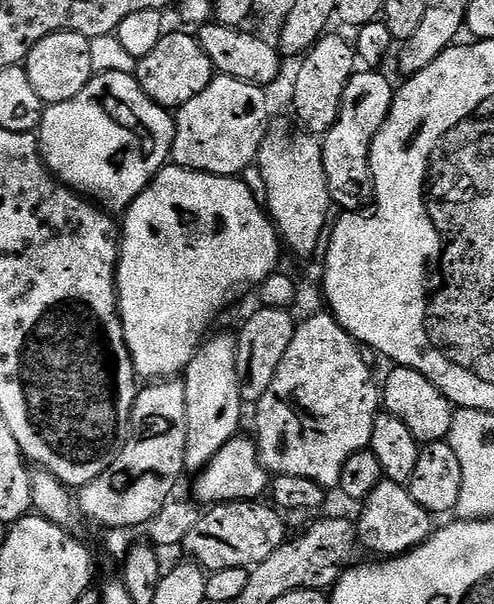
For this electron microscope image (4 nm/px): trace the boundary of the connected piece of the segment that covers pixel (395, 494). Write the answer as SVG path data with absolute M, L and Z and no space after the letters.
M385 479L363 501L361 515L355 518L354 524L359 544L363 548L365 545L370 552L377 553L377 558L387 559L411 553L423 541L428 540L434 532L432 521L433 514L414 503L414 495L410 495L408 488Z

